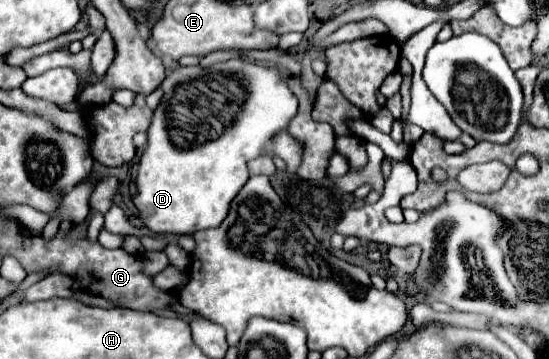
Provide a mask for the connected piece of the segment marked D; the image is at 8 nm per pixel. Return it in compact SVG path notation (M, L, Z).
M231 59L231 61L225 61L225 63L217 63L209 69L201 69L199 65L197 67L179 67L175 69L165 81L163 81L163 99L159 103L159 107L155 109L155 115L153 115L153 121L147 129L147 135L149 135L149 143L147 143L147 149L145 153L141 155L141 161L139 161L139 171L137 171L137 179L135 179L135 185L137 185L137 193L131 197L133 205L137 207L139 211L139 217L143 221L143 225L153 231L153 233L171 233L171 235L193 235L195 231L201 231L201 229L209 229L209 227L219 227L221 221L227 217L227 211L229 211L229 203L233 201L233 197L239 193L239 189L247 183L249 179L249 171L247 171L247 161L261 155L263 153L263 145L279 131L283 131L289 121L293 119L293 115L297 113L297 97L291 93L291 89L287 87L287 83L279 77L279 73L275 69L265 69L265 67L257 67L257 65L251 65L251 63L243 63L241 59Z

